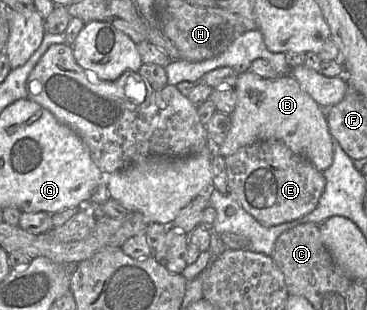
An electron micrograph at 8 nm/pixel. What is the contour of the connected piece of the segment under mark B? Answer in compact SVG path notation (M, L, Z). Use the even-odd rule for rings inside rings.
M247 71L239 74L234 89L237 102L231 114L231 129L224 142L215 147L215 152L226 157L256 141L275 140L309 160L321 172L331 166L334 150L327 118L322 107L302 90L293 76L265 79Z

